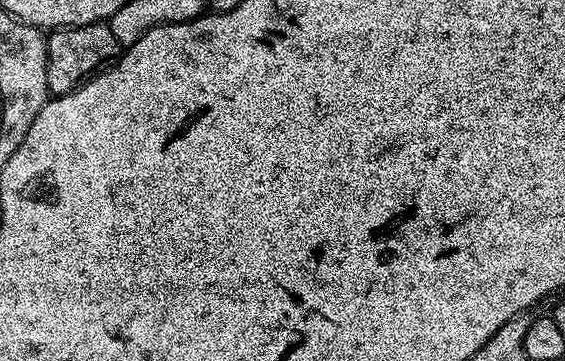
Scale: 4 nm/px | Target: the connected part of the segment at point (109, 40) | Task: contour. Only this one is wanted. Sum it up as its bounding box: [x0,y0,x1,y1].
[47,23,121,97]

